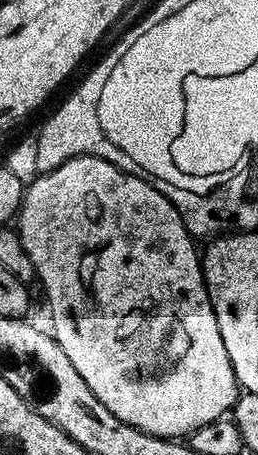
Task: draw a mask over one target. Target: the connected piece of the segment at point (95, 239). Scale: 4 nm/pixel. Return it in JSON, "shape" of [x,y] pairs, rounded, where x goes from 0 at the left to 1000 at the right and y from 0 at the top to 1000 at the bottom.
{"shape":[[[298,343],[248,354],[217,374],[136,389],[120,404],[112,398],[85,433],[85,459],[62,477],[62,508],[136,589],[140,609],[155,620],[163,615],[163,633],[178,640],[194,695],[209,701],[202,736],[225,747],[248,778],[264,778],[267,793],[295,804],[298,820],[337,840],[357,866],[465,925],[578,958],[721,963],[775,936],[864,921],[922,881],[930,846],[907,826],[884,769],[868,769],[868,743],[853,743],[853,716],[837,708],[829,675],[783,609],[771,547],[752,547],[744,512],[721,503],[721,490],[674,457],[674,446],[574,400],[465,374],[384,343]]]}

